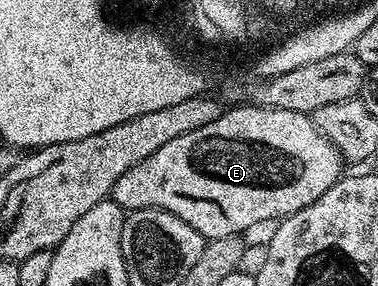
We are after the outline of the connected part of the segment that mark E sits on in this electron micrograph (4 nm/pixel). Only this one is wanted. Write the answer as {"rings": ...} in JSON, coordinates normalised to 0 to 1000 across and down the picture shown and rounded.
{"rings":[[[603,374],[574,427],[553,427],[553,441],[532,441],[532,455],[500,455],[500,469],[479,469],[479,483],[437,497],[437,510],[394,538],[384,566],[362,566],[352,594],[331,594],[304,640],[304,710],[331,734],[437,734],[479,762],[479,776],[500,776],[511,804],[556,843],[651,818],[672,783],[696,783],[704,769],[735,776],[751,755],[770,755],[849,692],[870,650],[902,626],[897,528],[839,458],[815,395],[661,374]]]}

